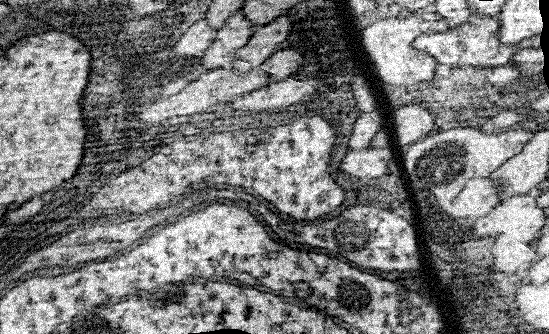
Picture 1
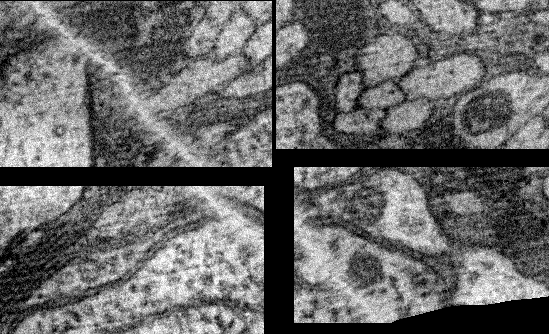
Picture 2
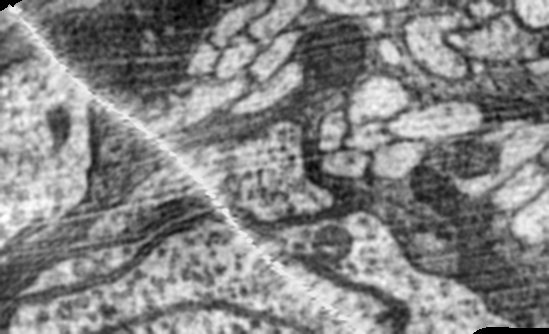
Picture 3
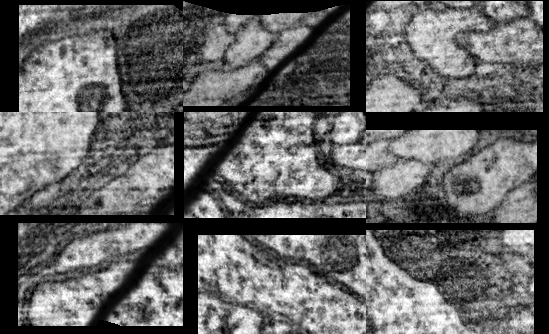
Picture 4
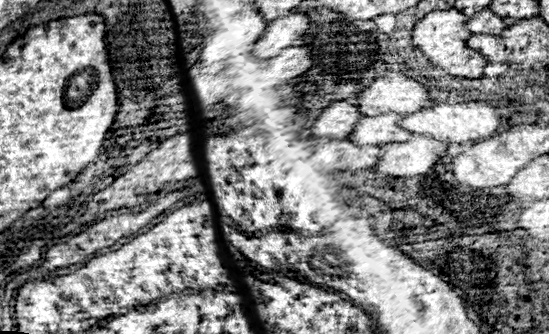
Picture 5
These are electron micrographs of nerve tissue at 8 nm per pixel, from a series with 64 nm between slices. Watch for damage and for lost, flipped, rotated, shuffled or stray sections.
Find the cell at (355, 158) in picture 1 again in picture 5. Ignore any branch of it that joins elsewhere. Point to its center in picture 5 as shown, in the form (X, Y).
(347, 156)

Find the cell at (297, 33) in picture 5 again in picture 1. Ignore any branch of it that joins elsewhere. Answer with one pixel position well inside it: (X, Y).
(265, 43)

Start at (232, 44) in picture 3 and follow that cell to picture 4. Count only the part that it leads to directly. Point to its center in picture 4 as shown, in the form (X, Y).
(254, 39)

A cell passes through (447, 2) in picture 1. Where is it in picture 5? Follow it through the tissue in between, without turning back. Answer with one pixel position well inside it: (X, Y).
(517, 7)

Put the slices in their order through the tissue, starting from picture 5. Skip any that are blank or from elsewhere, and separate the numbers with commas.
5, 4, 3, 2, 1

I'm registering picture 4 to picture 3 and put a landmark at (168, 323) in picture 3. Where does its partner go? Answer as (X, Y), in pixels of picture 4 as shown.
(151, 282)

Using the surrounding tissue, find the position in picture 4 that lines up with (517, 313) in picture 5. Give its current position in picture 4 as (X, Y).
(519, 322)

